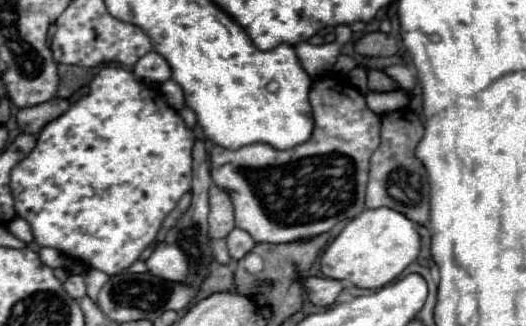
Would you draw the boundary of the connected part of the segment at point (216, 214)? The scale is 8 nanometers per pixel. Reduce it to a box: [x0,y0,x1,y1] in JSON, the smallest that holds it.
[209,186,235,238]

